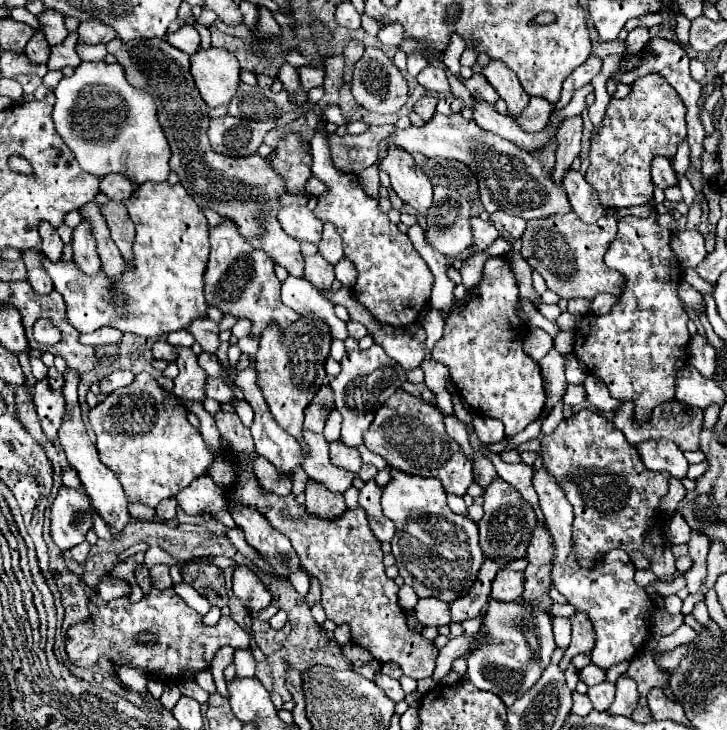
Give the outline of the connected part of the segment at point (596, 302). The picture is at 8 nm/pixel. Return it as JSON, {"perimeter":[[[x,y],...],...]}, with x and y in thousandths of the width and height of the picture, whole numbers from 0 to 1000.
{"perimeter":[[[828,401],[828,404],[823,404],[823,407],[814,410],[814,418],[812,418],[809,429],[812,432],[836,432],[845,415],[847,415],[847,407]]]}

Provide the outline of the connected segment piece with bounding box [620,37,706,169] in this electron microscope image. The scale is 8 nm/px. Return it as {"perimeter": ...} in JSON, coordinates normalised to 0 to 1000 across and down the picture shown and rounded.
{"perimeter":[[[897,51],[897,53],[891,56],[889,67],[886,67],[886,78],[883,78],[880,89],[872,92],[872,95],[867,95],[861,103],[856,103],[853,111],[869,116],[869,114],[872,114],[875,108],[880,108],[880,105],[889,105],[889,103],[894,103],[894,100],[905,100],[905,103],[911,103],[911,105],[933,125],[938,141],[944,144],[944,171],[946,171],[949,218],[952,218],[952,223],[955,223],[955,229],[963,232],[963,218],[960,218],[960,215],[963,215],[963,210],[966,210],[966,193],[968,193],[968,185],[971,185],[971,179],[968,179],[968,174],[966,174],[966,166],[963,166],[963,149],[960,149],[960,136],[963,136],[966,116],[949,105],[946,86],[949,86],[949,78],[944,75],[944,70],[941,70],[933,59],[919,56],[919,53],[913,53],[913,51]]]}

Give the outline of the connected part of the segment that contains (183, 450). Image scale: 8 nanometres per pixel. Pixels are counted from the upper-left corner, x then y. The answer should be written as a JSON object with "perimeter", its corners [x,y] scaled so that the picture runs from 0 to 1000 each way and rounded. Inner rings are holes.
{"perimeter":[[[204,511],[187,514],[176,530],[140,547],[124,560],[121,574],[132,593],[138,632],[157,645],[176,686],[190,684],[204,695],[215,695],[223,684],[242,681],[270,653],[286,648],[297,629],[275,588],[259,579],[256,560],[231,547]]]}

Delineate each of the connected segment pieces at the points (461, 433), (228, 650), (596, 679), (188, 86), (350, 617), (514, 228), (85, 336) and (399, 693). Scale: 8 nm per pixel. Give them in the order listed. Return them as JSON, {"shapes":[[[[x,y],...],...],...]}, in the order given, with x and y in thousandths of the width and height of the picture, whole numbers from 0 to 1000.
{"shapes":[[[[613,571],[611,579],[613,579],[613,590],[619,593],[622,601],[627,601],[627,607],[635,612],[638,623],[644,623],[644,629],[652,632],[652,618],[649,618],[649,610],[646,610],[646,604],[644,604],[644,593],[641,593],[641,588],[638,588],[624,571]]],[[[316,885],[305,886],[297,895],[292,905],[292,911],[289,912],[289,919],[292,922],[298,948],[312,958],[315,956],[315,949],[307,919],[316,908],[320,907],[322,893],[323,889]]],[[[812,908],[809,914],[803,914],[803,916],[798,919],[798,933],[803,933],[809,941],[814,941],[814,938],[820,938],[820,936],[828,936],[831,927],[834,927],[834,919],[825,916],[825,914],[820,914],[817,908]]],[[[154,53],[151,59],[146,59],[149,73],[154,73],[162,86],[171,92],[173,97],[173,108],[179,111],[182,119],[187,122],[198,122],[204,130],[209,130],[209,136],[217,144],[217,166],[220,174],[226,177],[234,204],[237,204],[237,215],[234,215],[234,229],[237,234],[248,242],[248,251],[259,259],[259,264],[267,270],[272,284],[286,284],[294,286],[297,292],[303,292],[305,297],[316,297],[325,308],[327,316],[352,338],[366,344],[374,358],[380,363],[388,363],[402,379],[418,379],[418,349],[413,344],[413,333],[404,325],[396,325],[391,319],[391,314],[385,311],[380,292],[385,286],[382,278],[382,264],[391,262],[391,248],[385,248],[385,242],[380,237],[374,237],[374,229],[363,221],[363,215],[355,212],[344,212],[344,215],[308,215],[300,212],[289,204],[286,188],[283,188],[283,174],[286,174],[286,144],[278,138],[267,108],[261,103],[261,75],[250,73],[248,67],[237,64],[228,59],[228,53],[184,53],[176,59],[168,59],[165,53]]],[[[338,626],[322,634],[322,640],[330,651],[330,662],[322,667],[314,684],[327,681],[336,689],[349,692],[374,716],[377,725],[402,741],[415,777],[443,799],[443,832],[451,848],[457,848],[462,856],[481,856],[484,878],[509,892],[523,908],[547,908],[553,922],[572,933],[591,927],[602,892],[583,873],[569,870],[561,862],[558,842],[547,829],[547,801],[531,790],[531,777],[525,771],[528,758],[523,752],[523,741],[517,741],[506,722],[501,697],[476,697],[476,703],[459,716],[440,714],[426,708],[421,697],[407,689],[404,678],[358,678],[360,667],[355,664]]],[[[693,289],[677,292],[677,295],[674,295],[674,303],[682,305],[682,308],[688,308],[688,311],[693,311],[693,314],[704,322],[707,330],[713,330],[713,327],[718,325],[721,314],[724,314],[724,303],[721,303],[721,300],[707,297],[707,295],[699,295],[699,292],[693,292]]],[[[138,448],[127,456],[110,456],[110,467],[116,473],[151,473],[151,470],[165,470],[168,456],[154,448]]],[[[517,922],[514,925],[514,930],[512,930],[523,944],[528,944],[528,949],[539,958],[539,960],[553,960],[556,958],[556,947],[553,947],[553,941],[550,941],[550,936],[545,933],[545,930],[539,930],[539,927],[534,927],[534,925],[528,925],[528,922]]]]}

